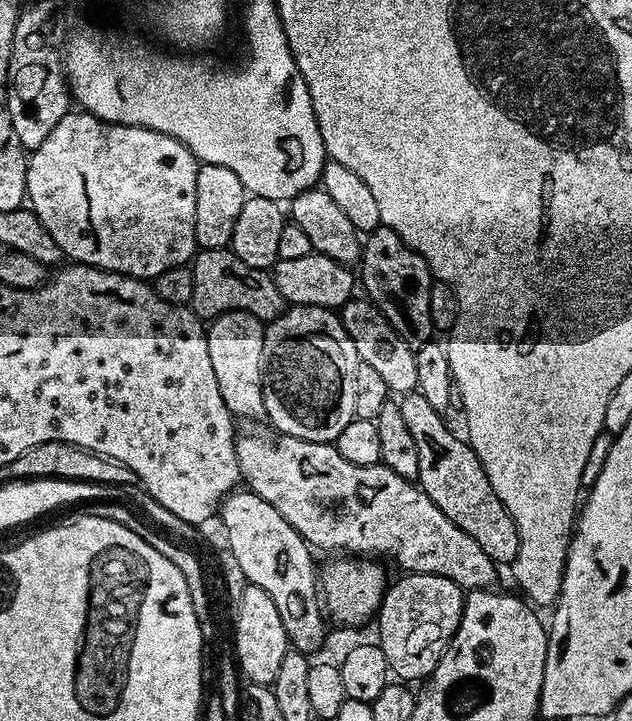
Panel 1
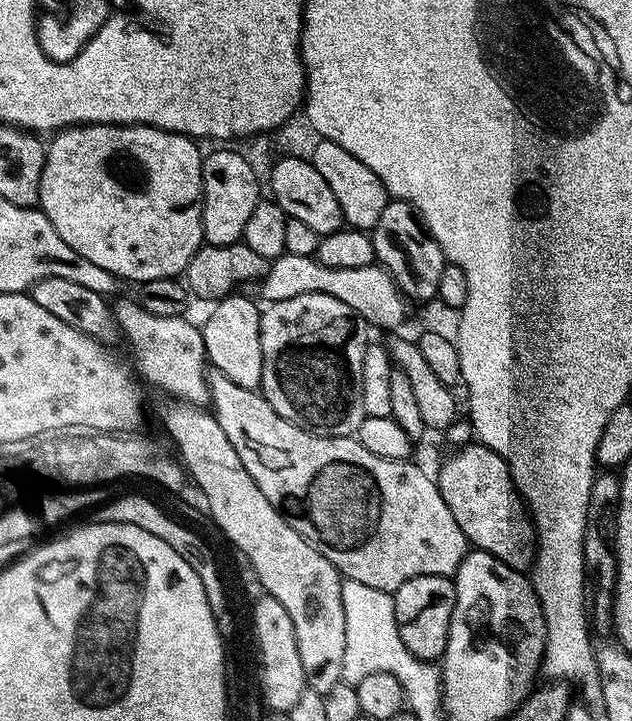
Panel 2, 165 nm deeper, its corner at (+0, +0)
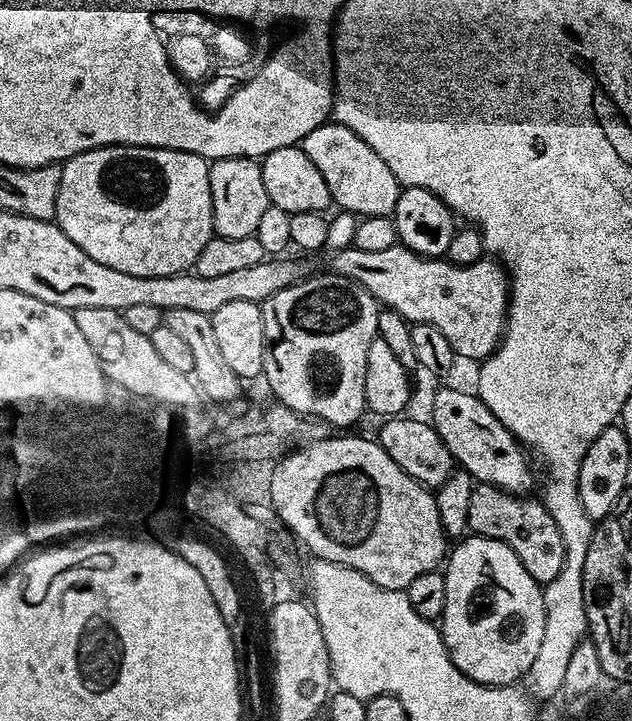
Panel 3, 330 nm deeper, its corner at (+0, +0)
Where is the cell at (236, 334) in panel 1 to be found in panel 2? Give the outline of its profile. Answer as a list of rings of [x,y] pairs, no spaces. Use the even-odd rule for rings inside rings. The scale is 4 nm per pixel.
[[[233,294],[225,296],[222,300],[217,300],[211,305],[212,313],[208,316],[208,321],[202,324],[204,333],[204,354],[207,363],[212,368],[222,370],[230,382],[238,382],[238,386],[243,388],[259,389],[262,378],[262,342],[260,341],[260,314],[261,305],[255,299],[251,300],[244,294]]]

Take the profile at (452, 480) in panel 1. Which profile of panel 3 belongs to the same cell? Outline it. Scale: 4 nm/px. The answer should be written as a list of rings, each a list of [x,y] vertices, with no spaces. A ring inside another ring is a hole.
[[[477,483],[470,494],[467,531],[478,536],[494,538],[498,542],[510,546],[510,550],[514,550],[514,554],[518,554],[518,562],[522,562],[522,566],[528,571],[530,578],[534,578],[537,584],[543,586],[550,583],[554,578],[558,578],[558,570],[562,570],[564,565],[562,534],[558,534],[558,526],[554,526],[554,518],[550,518],[550,514],[544,509],[543,503],[539,499],[528,499],[532,498],[525,498],[515,492],[504,492],[492,484]]]

